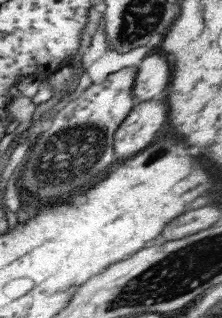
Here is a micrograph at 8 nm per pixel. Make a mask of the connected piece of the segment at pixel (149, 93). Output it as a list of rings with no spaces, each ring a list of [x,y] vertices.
[[[151,54],[140,65],[136,84],[134,85],[134,98],[136,103],[163,99],[167,83],[169,83],[169,63],[163,55]]]

